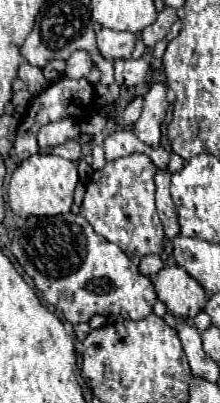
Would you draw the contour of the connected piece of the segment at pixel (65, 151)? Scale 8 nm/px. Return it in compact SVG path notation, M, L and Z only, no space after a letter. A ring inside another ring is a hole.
M67 141L65 145L59 145L59 147L49 149L49 153L59 155L59 157L65 157L69 161L79 161L81 159L81 145L75 145L75 141Z

